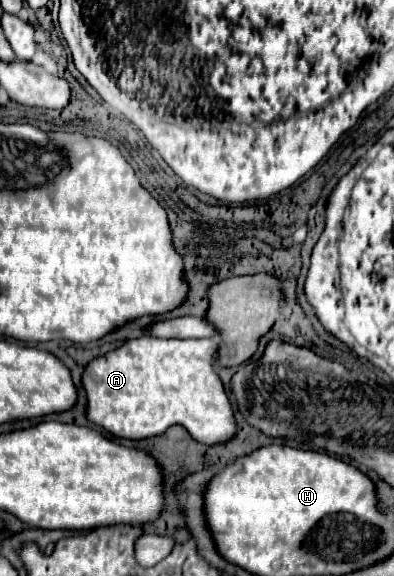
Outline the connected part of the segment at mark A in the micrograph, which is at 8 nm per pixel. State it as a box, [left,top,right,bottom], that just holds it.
[83,338,235,446]

